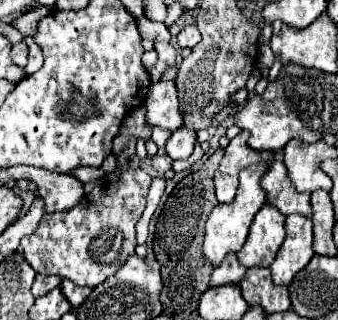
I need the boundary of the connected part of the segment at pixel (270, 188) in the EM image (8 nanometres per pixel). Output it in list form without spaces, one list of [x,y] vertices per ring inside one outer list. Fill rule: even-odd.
[[[280,154],[274,158],[272,166],[260,178],[260,186],[266,192],[266,202],[278,208],[282,214],[312,216],[310,194],[294,192],[292,184],[288,184],[288,170],[284,168],[284,160]]]

